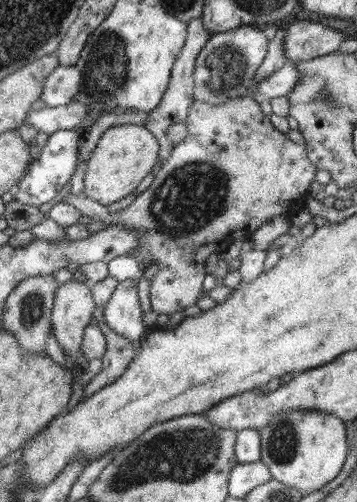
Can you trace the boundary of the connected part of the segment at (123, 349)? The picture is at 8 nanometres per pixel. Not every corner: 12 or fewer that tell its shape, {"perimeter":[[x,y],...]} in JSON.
{"perimeter":[[103,306],[92,317],[104,333],[102,370],[86,385],[85,395],[121,377],[138,352],[135,344],[108,328]]}

